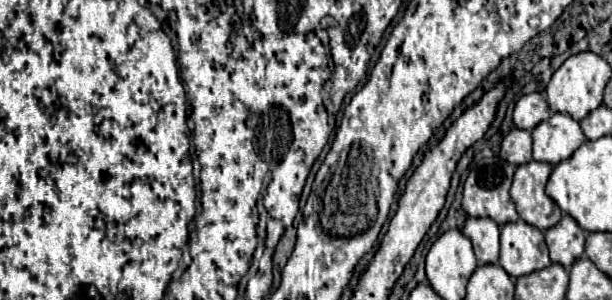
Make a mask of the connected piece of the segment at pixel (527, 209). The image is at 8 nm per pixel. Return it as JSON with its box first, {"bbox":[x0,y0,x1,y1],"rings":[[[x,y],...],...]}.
{"bbox":[511,161,563,231],"rings":[[[529,161],[527,165],[517,167],[511,185],[511,199],[517,205],[519,219],[537,227],[539,231],[555,227],[555,223],[559,223],[563,217],[557,203],[545,195],[549,175],[551,167],[547,163]]]}

